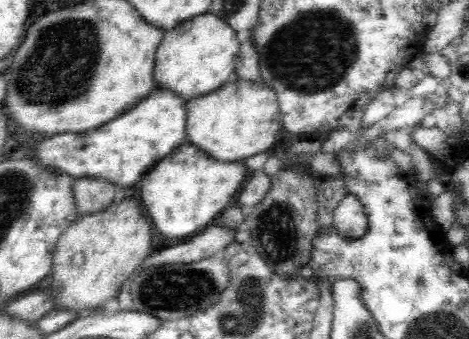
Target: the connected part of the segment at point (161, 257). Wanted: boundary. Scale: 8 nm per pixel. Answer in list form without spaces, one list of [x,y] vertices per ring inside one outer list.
[[[209,226],[199,233],[199,236],[193,236],[185,244],[165,248],[157,254],[152,253],[136,268],[132,276],[137,276],[137,272],[143,272],[151,266],[157,268],[157,266],[167,266],[167,264],[189,264],[213,255],[220,255],[229,243],[234,242],[234,234],[235,230]]]

